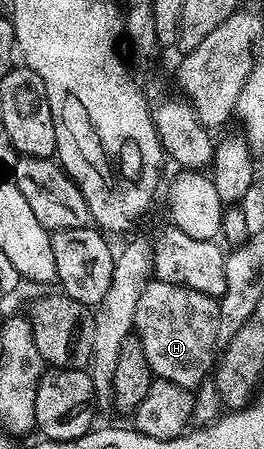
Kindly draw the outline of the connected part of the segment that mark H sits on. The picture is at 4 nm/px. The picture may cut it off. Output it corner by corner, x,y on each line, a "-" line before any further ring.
150,280
139,296
139,304
135,304
133,329
138,340
143,344
143,353
147,355
147,364
157,378
166,378
168,382
174,382
183,388
193,390
210,377
215,366
215,359
219,354
216,342
219,310
218,299
195,292
186,286

